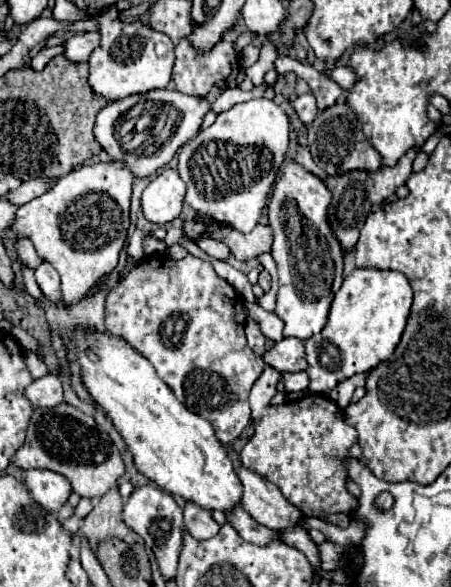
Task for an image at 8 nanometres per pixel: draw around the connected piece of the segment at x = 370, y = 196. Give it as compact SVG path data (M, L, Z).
M411 149L397 161L395 167L381 167L375 173L369 173L369 171L349 171L345 175L327 177L323 181L327 185L327 189L331 191L331 195L333 195L331 209L327 211L327 221L331 221L331 229L335 229L335 239L339 241L339 245L341 245L341 249L345 253L353 251L353 247L355 247L355 243L359 239L359 231L363 229L365 217L369 215L371 207L383 203L387 197L391 197L397 191L397 187L407 183L407 177L411 175L411 163L413 163L415 155L417 155L417 151Z

